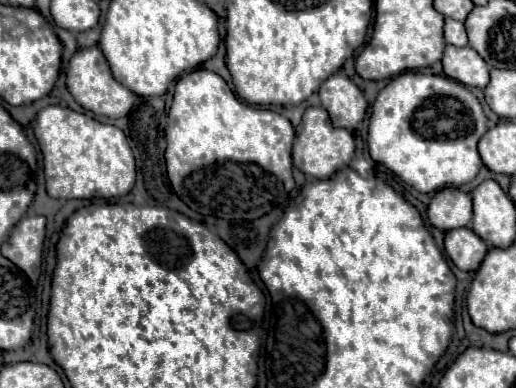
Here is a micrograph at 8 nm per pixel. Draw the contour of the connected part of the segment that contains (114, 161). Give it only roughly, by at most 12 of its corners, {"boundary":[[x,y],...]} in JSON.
{"boundary":[[49,105],[33,125],[47,193],[111,199],[135,183],[123,131]]}

